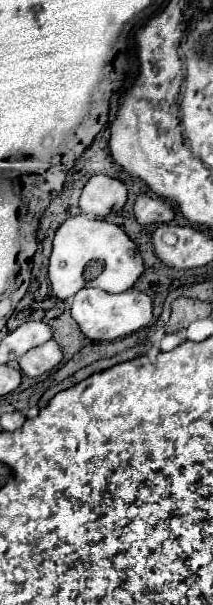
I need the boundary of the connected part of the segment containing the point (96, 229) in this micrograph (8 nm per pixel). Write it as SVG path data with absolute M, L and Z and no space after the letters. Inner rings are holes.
M76 215L64 221L54 237L54 249L50 257L48 277L52 291L58 299L72 299L82 285L94 285L108 293L124 293L140 279L144 273L144 259L136 243L126 235L126 231L104 219L90 219L86 215ZM92 261L102 261L104 269L98 275L88 275L86 267Z

